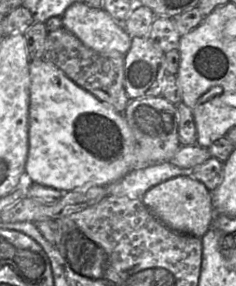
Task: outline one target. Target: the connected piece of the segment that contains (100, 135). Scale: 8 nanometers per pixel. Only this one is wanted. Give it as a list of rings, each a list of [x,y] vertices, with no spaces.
[[[43,59],[29,65],[29,129],[25,173],[34,184],[63,193],[108,186],[138,169],[154,166],[144,159],[123,113],[100,101]]]

